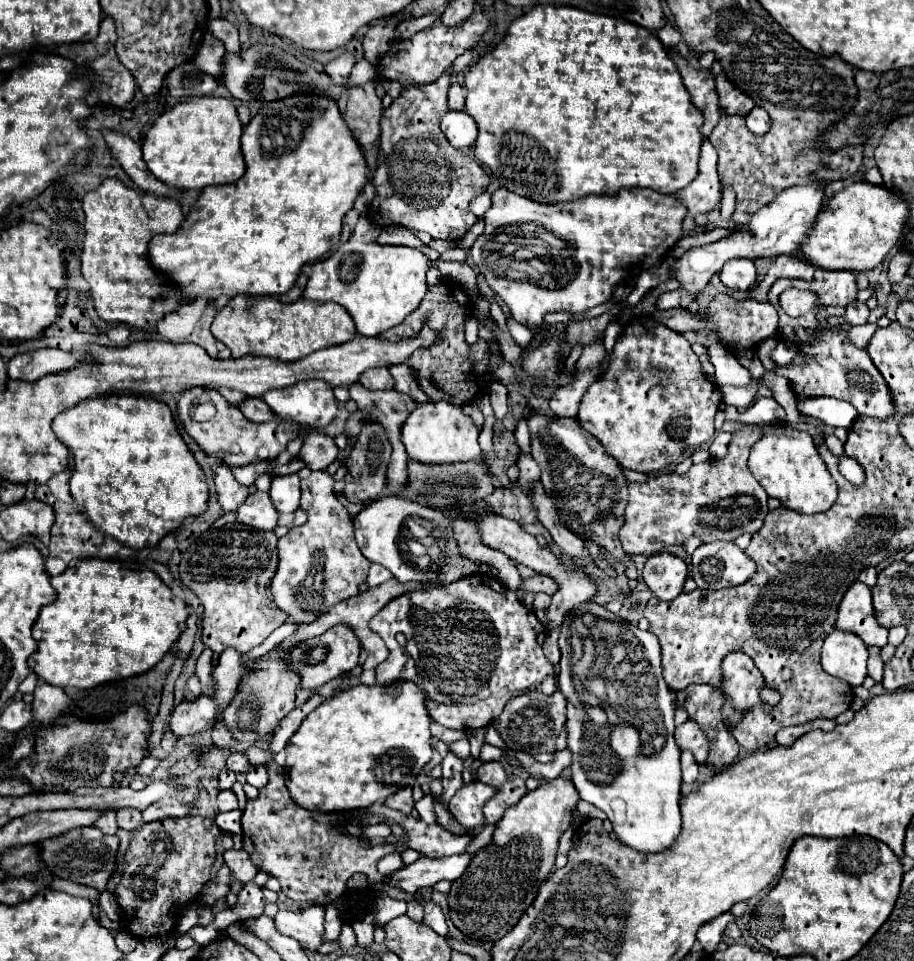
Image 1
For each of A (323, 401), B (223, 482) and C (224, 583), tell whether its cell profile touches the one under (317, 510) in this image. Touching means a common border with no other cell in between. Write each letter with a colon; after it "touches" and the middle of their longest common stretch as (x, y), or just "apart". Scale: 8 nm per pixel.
A: apart
B: apart
C: touches (270, 583)

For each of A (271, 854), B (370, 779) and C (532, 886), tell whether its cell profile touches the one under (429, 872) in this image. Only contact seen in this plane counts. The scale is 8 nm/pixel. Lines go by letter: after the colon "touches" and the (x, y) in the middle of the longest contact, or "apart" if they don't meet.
A: touches (442, 857)
B: apart
C: touches (466, 869)

